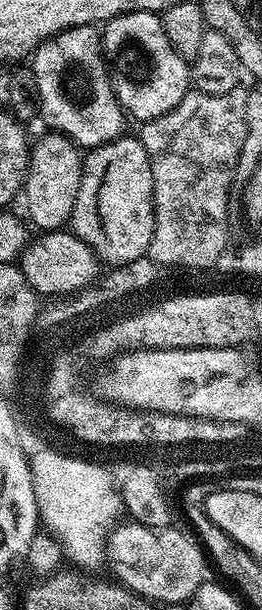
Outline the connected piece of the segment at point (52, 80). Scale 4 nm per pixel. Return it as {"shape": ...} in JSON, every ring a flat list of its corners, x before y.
{"shape":[[84,24,54,36,31,56,31,67,41,95,39,116,42,121,45,119,44,127,68,136,85,150,119,140,127,132,127,113,117,100,111,68,105,65,101,44,102,29]]}

